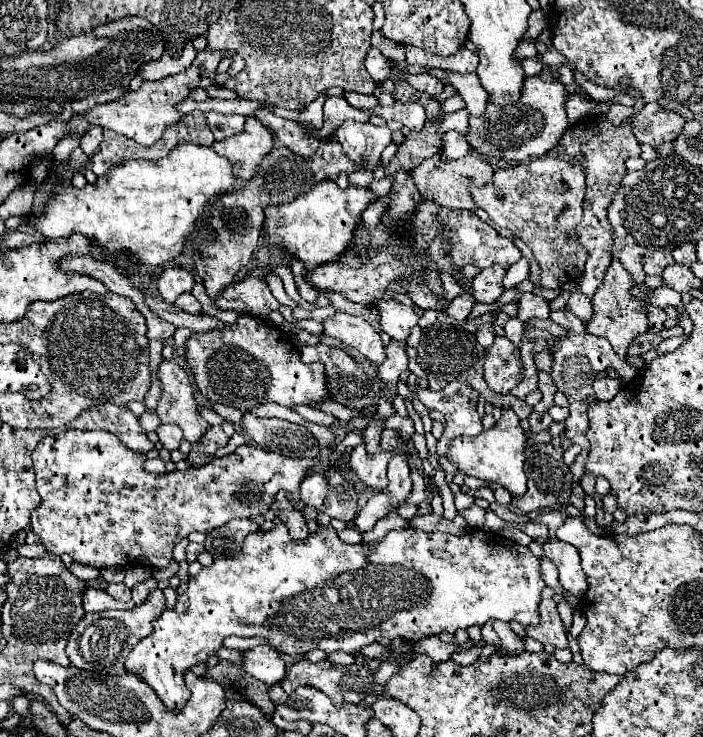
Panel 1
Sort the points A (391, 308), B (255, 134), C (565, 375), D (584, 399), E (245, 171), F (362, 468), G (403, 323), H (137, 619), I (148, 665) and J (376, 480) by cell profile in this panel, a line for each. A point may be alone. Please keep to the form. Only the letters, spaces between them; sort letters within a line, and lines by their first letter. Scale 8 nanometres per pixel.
A G
B E
C D
F J
H
I

